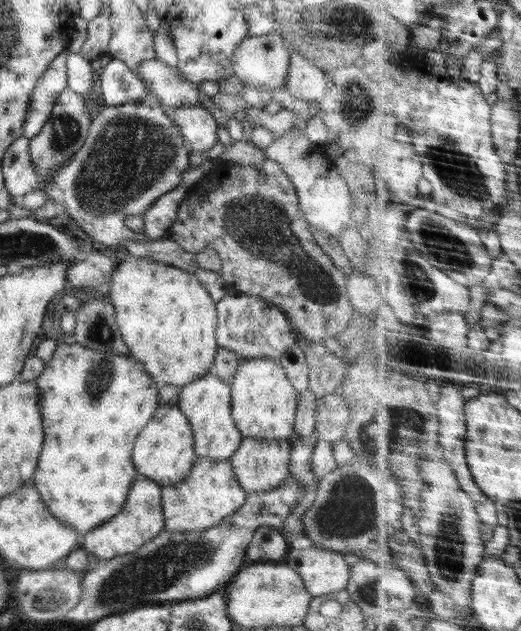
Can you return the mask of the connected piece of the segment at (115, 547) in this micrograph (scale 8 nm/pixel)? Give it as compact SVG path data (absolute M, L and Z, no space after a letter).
M139 475L132 483L123 509L99 527L95 526L91 531L87 531L82 536L82 548L99 559L112 560L117 555L136 552L143 544L151 541L165 525L161 489L162 486L151 478Z

